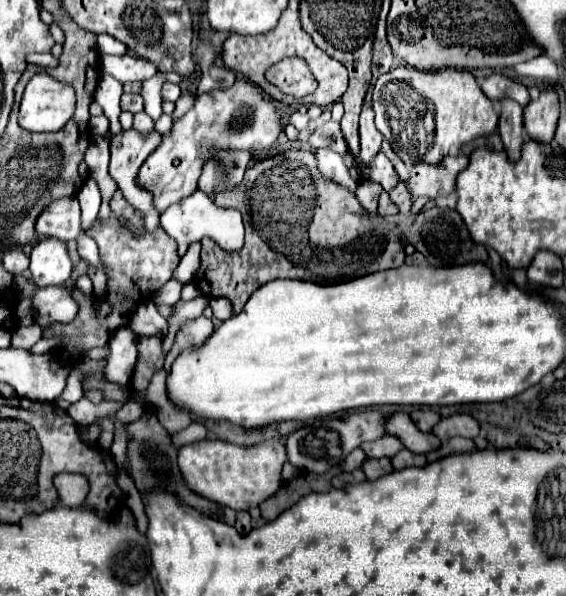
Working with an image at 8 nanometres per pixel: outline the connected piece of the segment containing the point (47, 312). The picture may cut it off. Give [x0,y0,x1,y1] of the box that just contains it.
[33,285,79,329]

